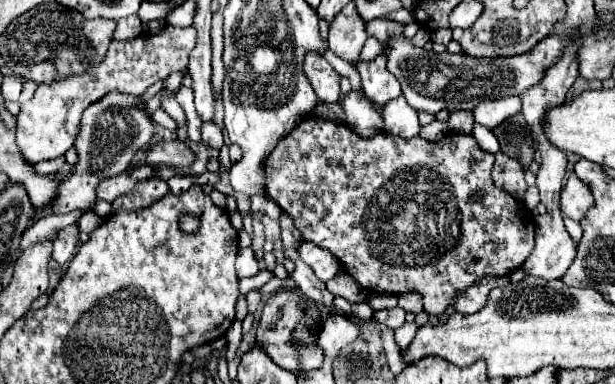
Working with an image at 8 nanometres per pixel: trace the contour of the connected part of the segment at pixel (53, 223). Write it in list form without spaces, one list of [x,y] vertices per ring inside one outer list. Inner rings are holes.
[[[67,213],[67,215],[59,215],[59,217],[57,217],[57,215],[51,215],[51,217],[47,217],[47,219],[37,221],[37,223],[29,229],[29,235],[23,233],[17,253],[21,253],[25,247],[29,247],[29,243],[33,245],[33,243],[41,241],[41,239],[47,237],[47,235],[55,235],[55,233],[61,231],[63,227],[75,223],[79,217],[81,217],[81,213],[75,213],[75,215],[73,215],[73,213]]]

